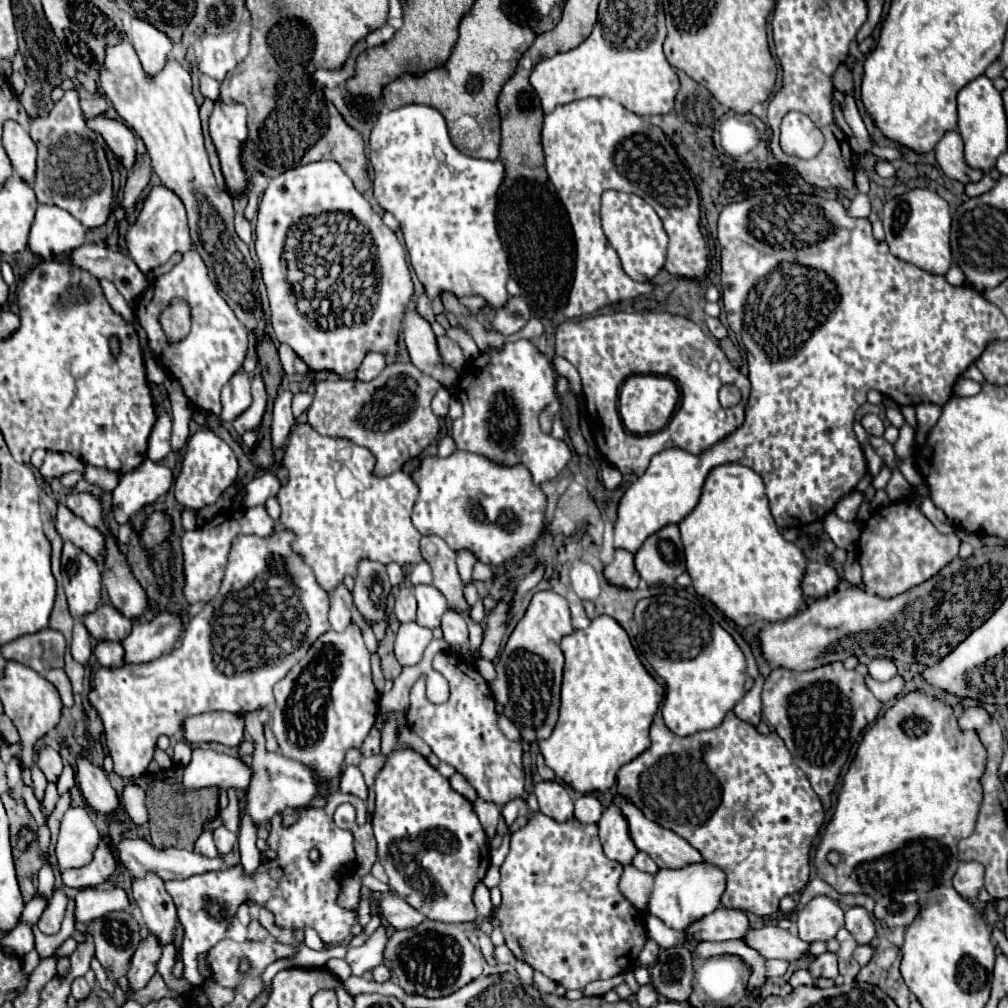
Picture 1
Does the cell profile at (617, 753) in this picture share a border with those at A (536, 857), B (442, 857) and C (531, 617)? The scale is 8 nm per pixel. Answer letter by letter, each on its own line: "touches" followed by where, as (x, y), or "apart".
A: apart
B: apart
C: touches (560, 686)

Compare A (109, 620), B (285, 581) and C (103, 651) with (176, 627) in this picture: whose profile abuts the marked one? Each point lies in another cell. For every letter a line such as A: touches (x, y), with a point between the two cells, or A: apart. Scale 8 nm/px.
A: touches (130, 632)
B: touches (163, 654)
C: touches (124, 651)

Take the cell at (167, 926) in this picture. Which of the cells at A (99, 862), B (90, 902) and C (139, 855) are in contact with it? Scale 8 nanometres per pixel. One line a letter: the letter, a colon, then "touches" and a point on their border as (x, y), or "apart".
A: apart
B: touches (130, 896)
C: touches (151, 871)

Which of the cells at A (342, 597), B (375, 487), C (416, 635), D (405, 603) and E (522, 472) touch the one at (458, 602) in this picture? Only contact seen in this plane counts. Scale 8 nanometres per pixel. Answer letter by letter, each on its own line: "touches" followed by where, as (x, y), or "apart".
A: apart
B: touches (419, 548)
C: apart
D: apart
E: touches (441, 538)

